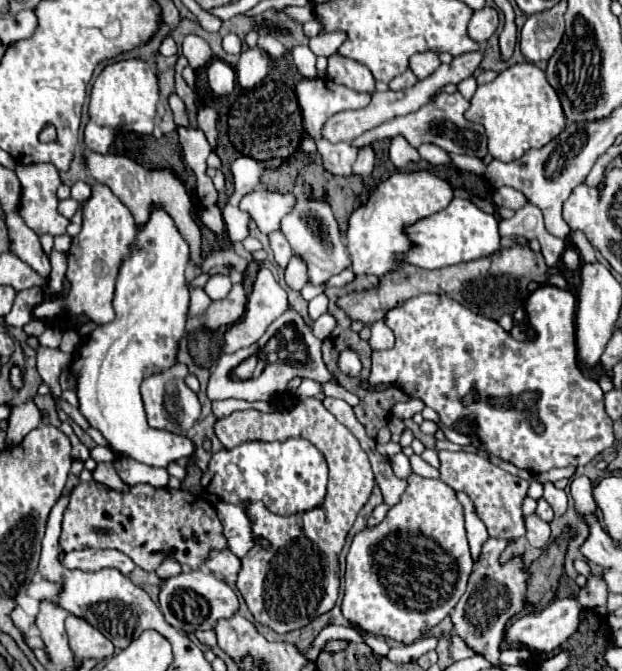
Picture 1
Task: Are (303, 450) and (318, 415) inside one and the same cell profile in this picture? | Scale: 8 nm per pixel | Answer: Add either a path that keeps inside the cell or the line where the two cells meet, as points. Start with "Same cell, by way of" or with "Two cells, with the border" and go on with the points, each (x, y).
Two cells, with the border (265, 441), (286, 441), (286, 438), (295, 437), (307, 439), (317, 449), (320, 449), (321, 453), (325, 456), (329, 468), (328, 482)

